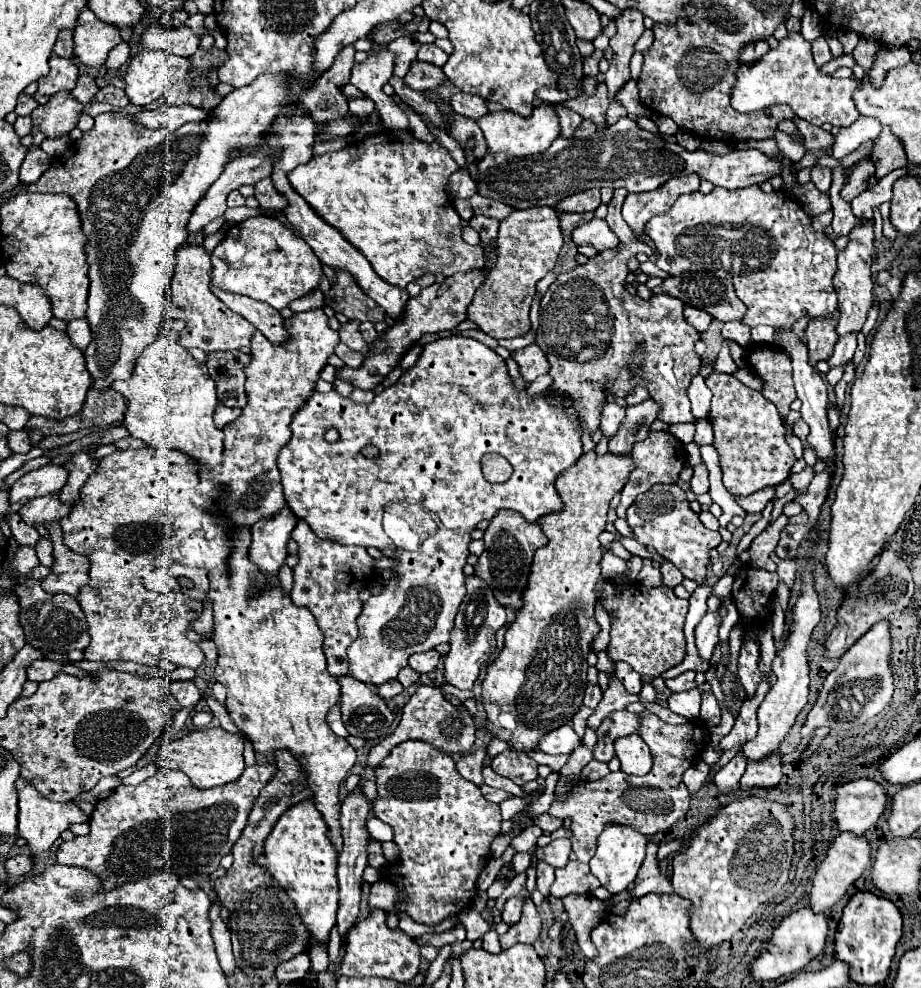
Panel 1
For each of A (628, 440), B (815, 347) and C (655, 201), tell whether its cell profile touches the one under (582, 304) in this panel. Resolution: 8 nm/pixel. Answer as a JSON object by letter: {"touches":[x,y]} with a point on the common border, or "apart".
{"A":{"touches":[656,404]},"B":"apart","C":{"touches":[625,220]}}

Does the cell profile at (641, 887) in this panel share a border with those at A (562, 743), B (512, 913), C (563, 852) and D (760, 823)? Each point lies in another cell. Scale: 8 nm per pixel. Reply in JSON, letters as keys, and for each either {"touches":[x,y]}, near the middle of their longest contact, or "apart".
{"A":"apart","B":"apart","C":"apart","D":{"touches":[671,884]}}

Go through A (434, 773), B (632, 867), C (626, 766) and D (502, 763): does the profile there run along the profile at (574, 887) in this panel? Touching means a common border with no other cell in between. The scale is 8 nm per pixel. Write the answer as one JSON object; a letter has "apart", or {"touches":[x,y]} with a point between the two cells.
{"A":"apart","B":{"touches":[593,874]},"C":"apart","D":"apart"}

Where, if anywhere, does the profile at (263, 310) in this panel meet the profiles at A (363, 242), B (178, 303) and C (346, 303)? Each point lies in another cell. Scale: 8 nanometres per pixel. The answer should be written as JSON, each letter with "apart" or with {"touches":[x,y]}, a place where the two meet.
{"A":"apart","B":{"touches":[231,309]},"C":"apart"}

